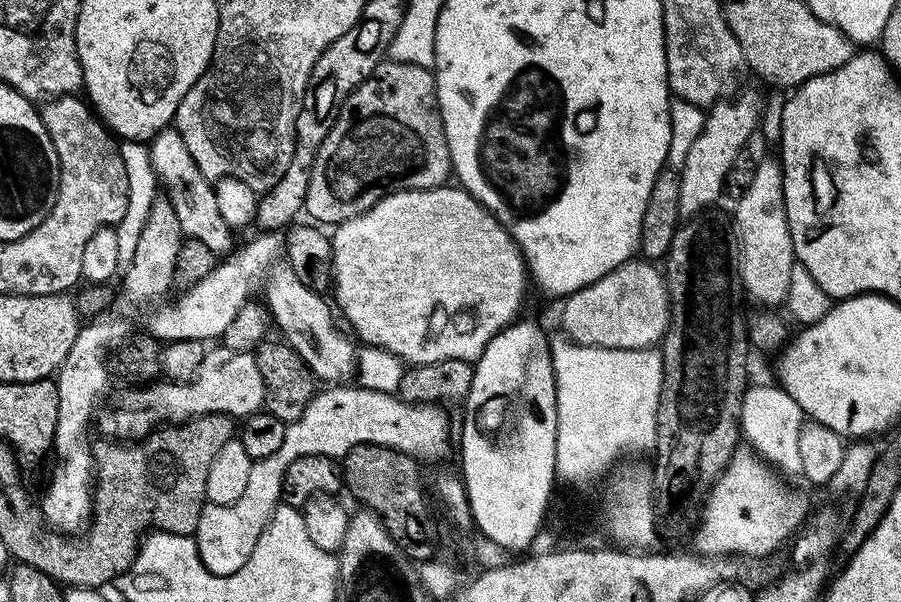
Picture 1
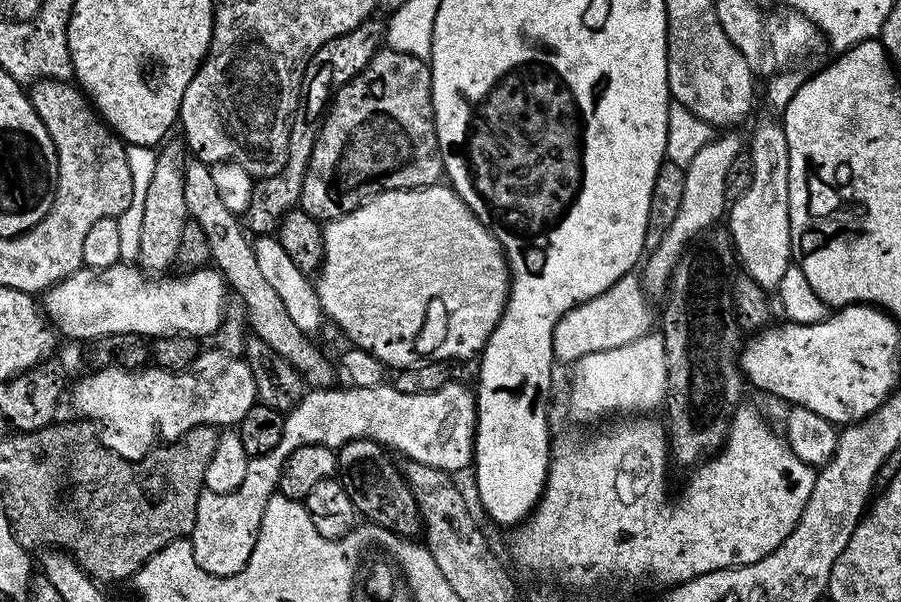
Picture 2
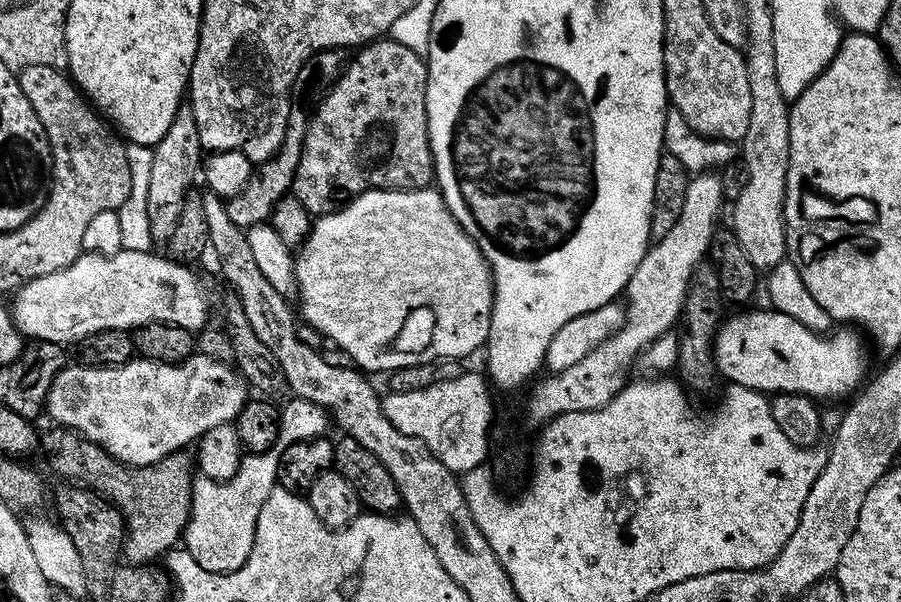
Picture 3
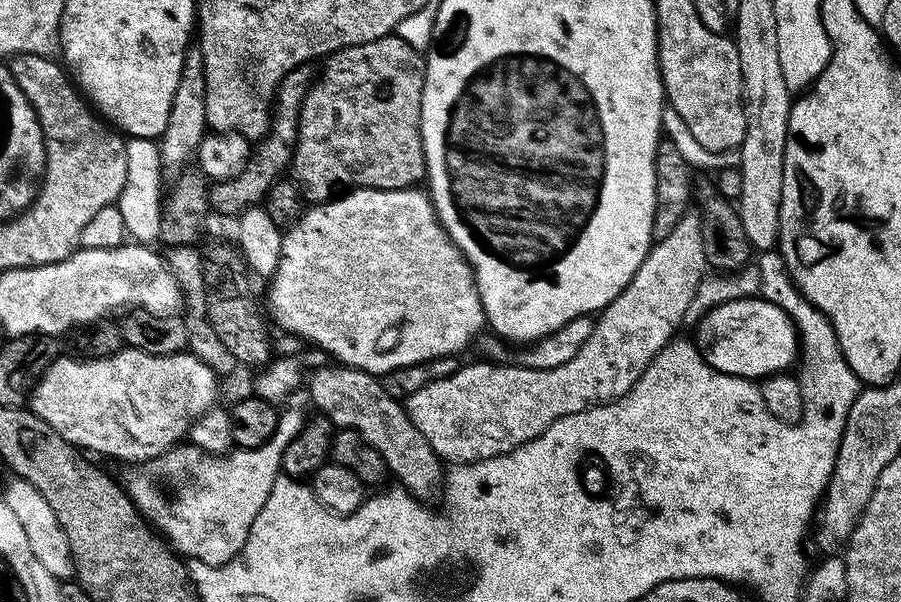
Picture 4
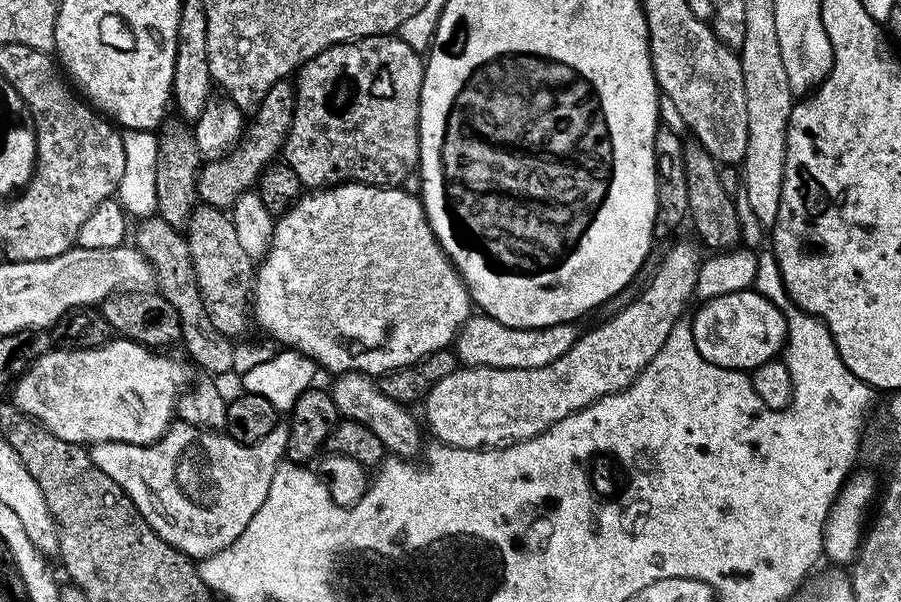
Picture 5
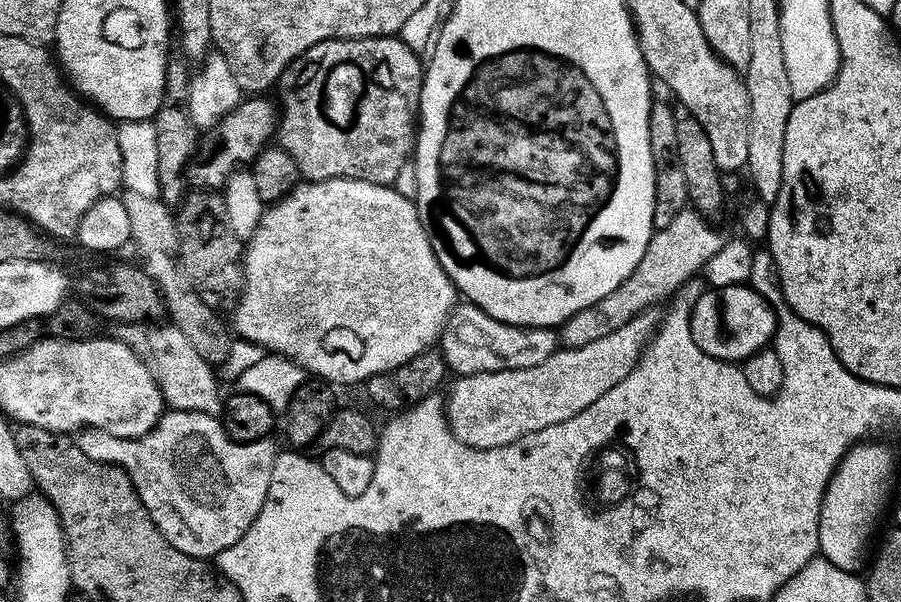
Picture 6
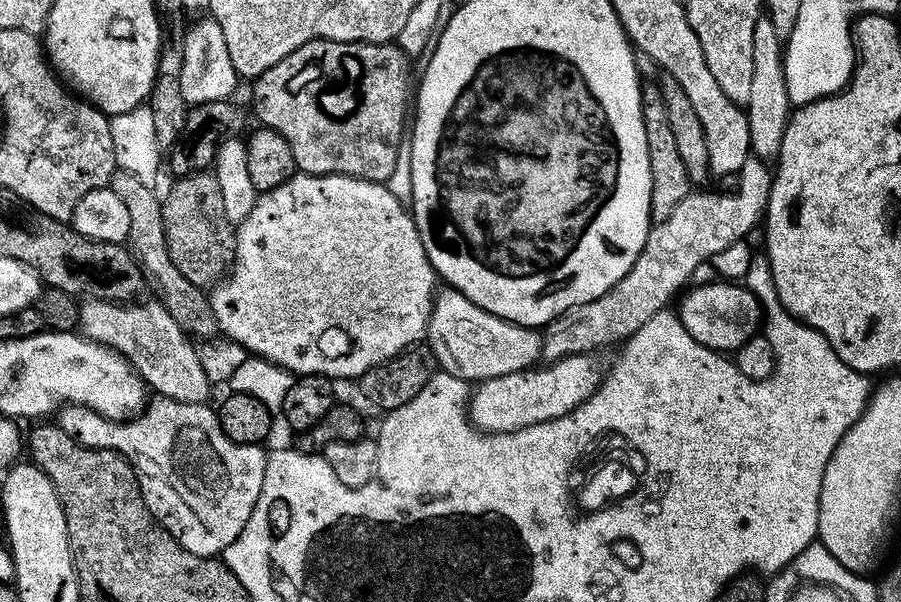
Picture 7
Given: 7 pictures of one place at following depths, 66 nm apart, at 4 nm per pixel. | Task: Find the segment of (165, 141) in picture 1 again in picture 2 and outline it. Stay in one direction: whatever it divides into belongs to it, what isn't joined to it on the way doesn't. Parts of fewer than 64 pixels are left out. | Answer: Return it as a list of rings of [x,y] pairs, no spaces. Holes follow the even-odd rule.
[[[195,158],[189,159],[185,163],[184,193],[186,194],[189,217],[200,227],[202,234],[206,234],[206,242],[210,242],[211,263],[216,271],[224,277],[227,287],[231,291],[233,288],[240,295],[241,302],[244,303],[244,312],[248,315],[249,326],[252,327],[250,329],[251,335],[262,338],[262,342],[266,342],[266,346],[270,346],[270,350],[274,350],[277,356],[286,358],[286,362],[290,362],[290,366],[294,366],[294,370],[298,370],[298,374],[304,379],[304,383],[309,389],[333,387],[337,383],[335,370],[328,365],[327,358],[308,341],[311,339],[305,332],[298,330],[298,326],[294,326],[290,314],[286,314],[286,310],[282,306],[282,300],[275,293],[274,286],[270,286],[270,282],[266,282],[262,269],[258,267],[258,258],[254,258],[253,241],[243,223],[238,219],[237,213],[226,210],[225,204],[222,203],[222,197],[218,195],[218,189],[214,186],[212,169],[209,165]]]

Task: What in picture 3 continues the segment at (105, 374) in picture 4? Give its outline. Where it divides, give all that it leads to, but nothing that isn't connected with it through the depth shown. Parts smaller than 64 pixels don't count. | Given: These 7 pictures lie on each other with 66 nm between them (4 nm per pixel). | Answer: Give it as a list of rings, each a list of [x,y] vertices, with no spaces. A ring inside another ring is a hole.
[[[193,354],[187,360],[181,360],[179,364],[167,364],[157,360],[146,360],[143,358],[133,358],[124,364],[119,364],[113,368],[85,368],[83,366],[66,366],[56,375],[54,382],[50,386],[50,394],[46,405],[47,415],[52,415],[56,419],[57,425],[70,428],[73,432],[79,432],[87,440],[92,440],[98,446],[102,446],[109,452],[115,460],[121,460],[124,464],[131,464],[132,467],[146,466],[147,464],[156,464],[162,458],[166,458],[172,452],[178,452],[187,449],[188,443],[199,441],[200,437],[205,436],[214,426],[222,424],[231,424],[236,419],[236,415],[242,410],[242,406],[248,403],[250,399],[249,389],[245,381],[229,365],[222,362],[214,362],[214,358]]]

